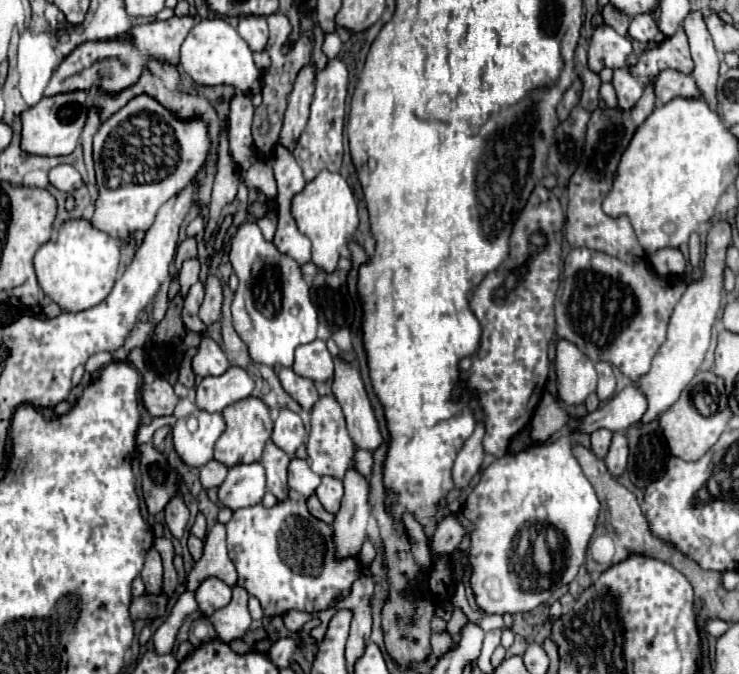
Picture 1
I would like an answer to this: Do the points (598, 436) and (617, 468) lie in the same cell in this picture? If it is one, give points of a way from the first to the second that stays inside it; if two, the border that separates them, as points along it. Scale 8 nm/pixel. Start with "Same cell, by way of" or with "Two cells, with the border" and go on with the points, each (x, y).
Two cells, with the border (604, 460), (607, 457), (609, 446), (612, 442), (613, 432)

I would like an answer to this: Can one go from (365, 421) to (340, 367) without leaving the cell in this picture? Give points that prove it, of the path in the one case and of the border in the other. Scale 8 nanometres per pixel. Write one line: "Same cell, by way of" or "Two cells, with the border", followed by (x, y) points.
Same cell, by way of (365, 417)

